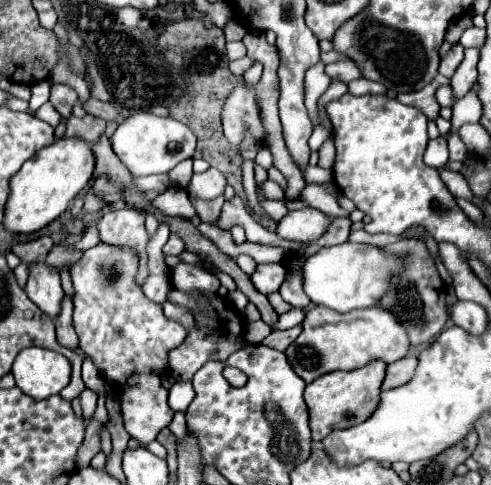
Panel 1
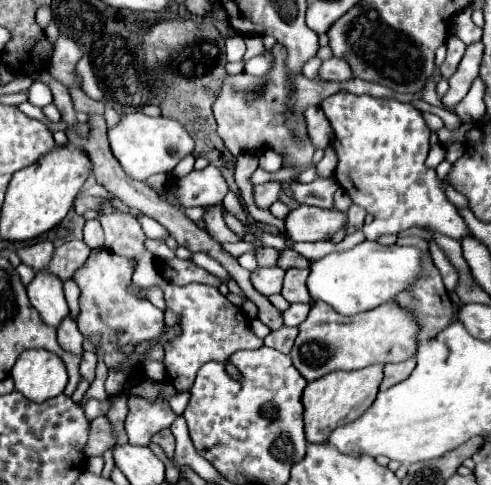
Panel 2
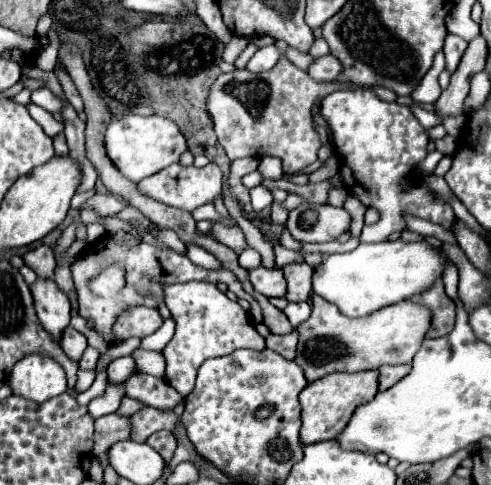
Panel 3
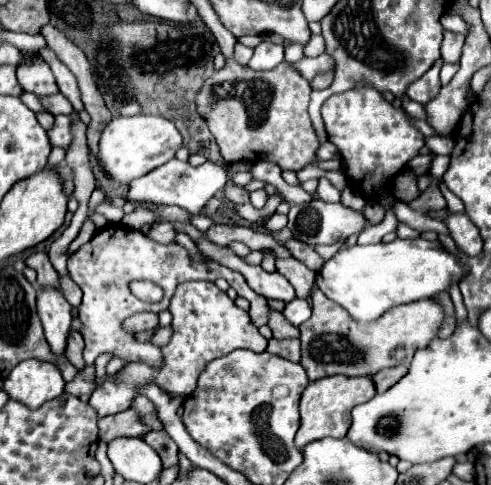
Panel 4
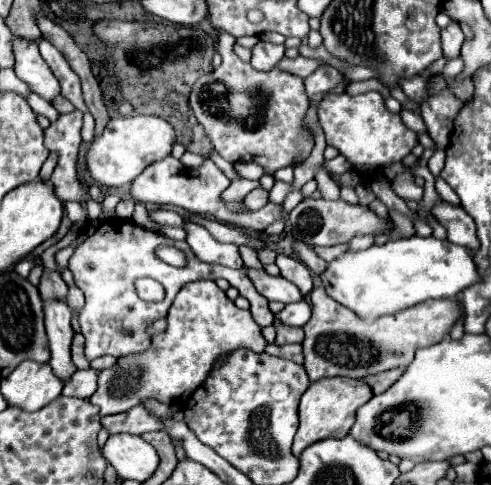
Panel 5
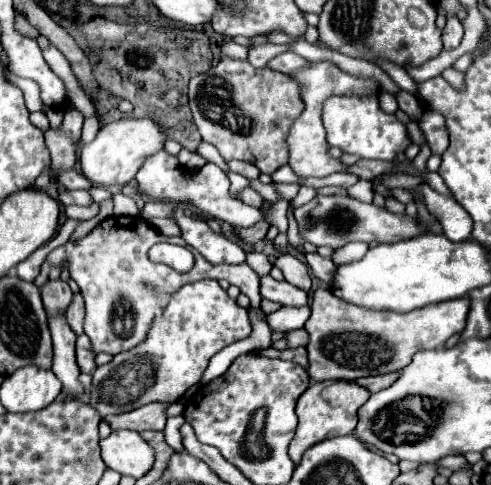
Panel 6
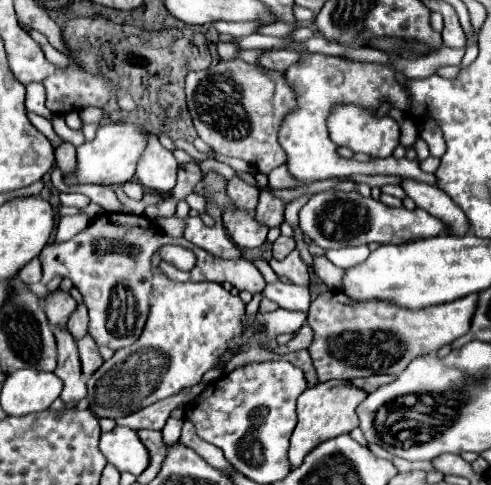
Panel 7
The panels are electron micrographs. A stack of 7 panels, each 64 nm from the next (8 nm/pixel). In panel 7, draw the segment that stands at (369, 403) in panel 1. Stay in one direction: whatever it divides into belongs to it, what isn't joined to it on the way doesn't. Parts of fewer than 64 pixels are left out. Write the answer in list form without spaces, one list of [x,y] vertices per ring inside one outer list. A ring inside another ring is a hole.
[[[336,380],[316,384],[312,388],[306,388],[300,398],[298,398],[298,424],[294,428],[294,434],[290,438],[290,450],[288,450],[288,460],[292,468],[298,468],[304,460],[304,456],[316,448],[320,442],[330,440],[340,434],[348,434],[358,426],[358,416],[356,408],[358,404],[366,398],[368,394],[354,384],[342,382],[338,384]]]

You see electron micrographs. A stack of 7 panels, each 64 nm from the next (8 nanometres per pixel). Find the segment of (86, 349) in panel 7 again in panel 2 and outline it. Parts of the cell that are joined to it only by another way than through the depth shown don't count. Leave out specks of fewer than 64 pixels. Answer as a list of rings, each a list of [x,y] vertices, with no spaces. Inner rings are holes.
[[[68,314],[60,326],[58,326],[58,344],[74,354],[82,354],[82,334],[78,332],[76,322],[72,320],[72,316]]]

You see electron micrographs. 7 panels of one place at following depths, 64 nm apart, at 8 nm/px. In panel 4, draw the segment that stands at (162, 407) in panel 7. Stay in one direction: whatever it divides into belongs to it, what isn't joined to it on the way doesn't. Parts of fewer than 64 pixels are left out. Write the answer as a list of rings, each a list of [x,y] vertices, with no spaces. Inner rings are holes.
[[[124,410],[124,412],[118,412],[114,416],[104,416],[98,420],[98,438],[102,442],[112,442],[114,438],[120,438],[120,436],[140,436],[142,432],[146,432],[148,428],[140,422],[140,416],[134,412],[134,410]]]

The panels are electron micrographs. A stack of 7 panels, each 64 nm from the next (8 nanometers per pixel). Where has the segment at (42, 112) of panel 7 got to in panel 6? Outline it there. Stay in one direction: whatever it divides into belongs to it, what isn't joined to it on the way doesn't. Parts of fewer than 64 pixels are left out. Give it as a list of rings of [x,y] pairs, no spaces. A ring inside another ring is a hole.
[[[6,72],[4,76],[6,76],[6,82],[12,82],[14,86],[20,86],[20,88],[22,88],[22,92],[24,92],[25,104],[28,106],[28,110],[30,110],[30,112],[42,110],[40,88],[38,88],[34,82],[30,82],[30,80],[22,80],[22,78],[18,78],[18,76],[10,74],[10,72]]]

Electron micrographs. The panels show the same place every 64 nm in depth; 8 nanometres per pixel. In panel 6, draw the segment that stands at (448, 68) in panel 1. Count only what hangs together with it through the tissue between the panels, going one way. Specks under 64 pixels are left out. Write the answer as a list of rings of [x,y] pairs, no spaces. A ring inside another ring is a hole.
[[[446,16],[446,18],[448,18],[448,22],[442,30],[442,42],[444,42],[444,48],[452,50],[452,48],[458,48],[462,42],[462,24],[454,16]]]

